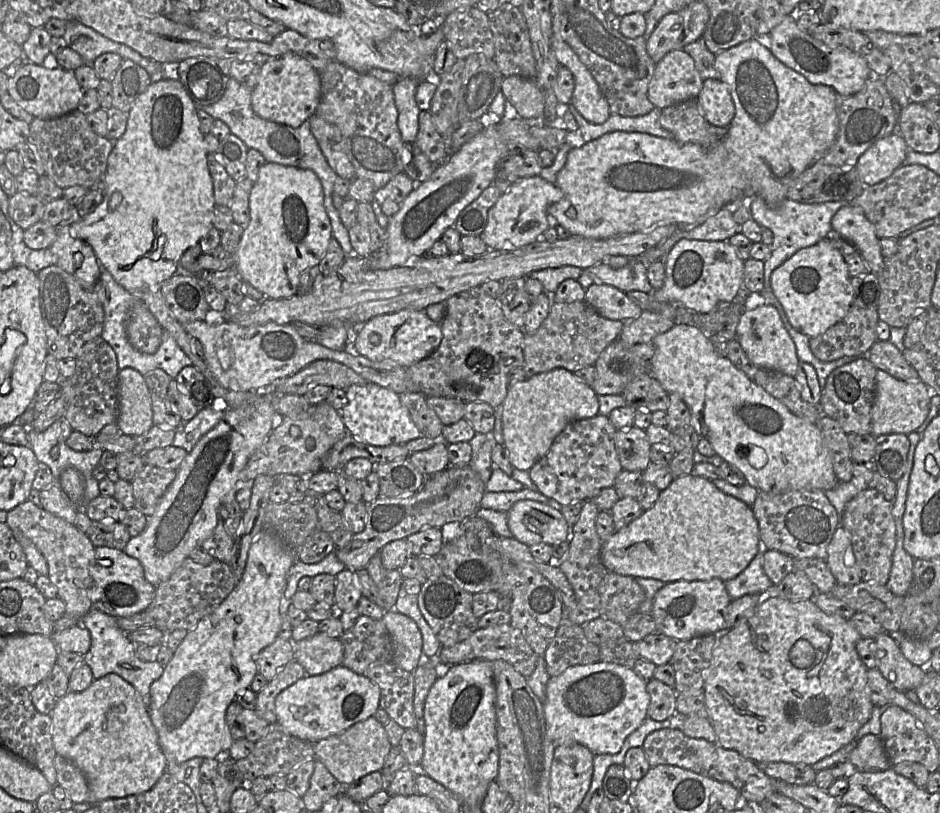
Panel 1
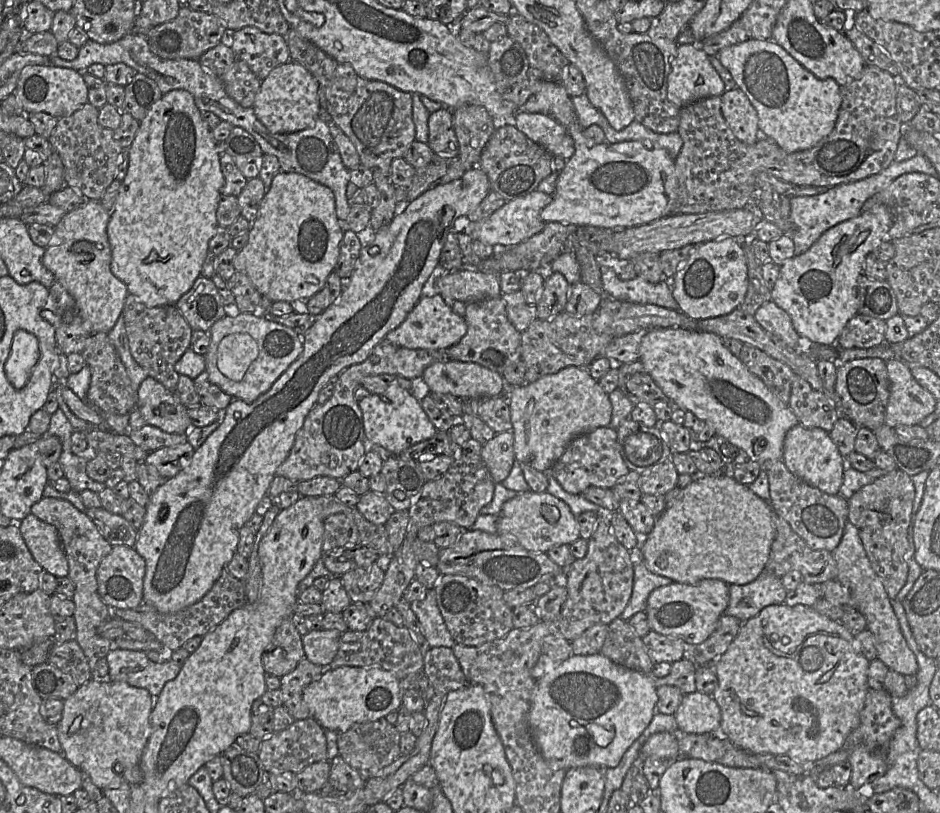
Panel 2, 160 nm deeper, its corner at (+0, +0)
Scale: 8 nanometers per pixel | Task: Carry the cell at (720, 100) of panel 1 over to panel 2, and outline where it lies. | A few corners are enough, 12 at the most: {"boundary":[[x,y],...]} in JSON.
{"boundary":[[739,87],[725,91],[723,117],[740,141],[762,139],[757,111]]}

